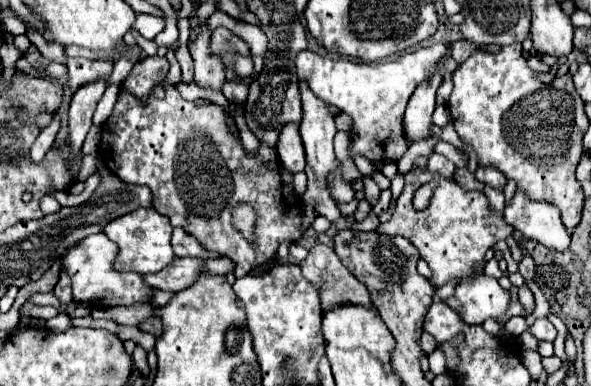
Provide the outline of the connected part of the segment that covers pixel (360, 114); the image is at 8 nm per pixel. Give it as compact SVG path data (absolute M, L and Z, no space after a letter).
M434 43L414 53L404 53L388 63L352 63L348 59L330 59L308 49L300 51L292 63L298 81L308 83L310 91L330 105L338 107L352 119L350 131L350 159L354 153L364 155L372 163L398 163L408 149L404 135L404 111L416 87L436 73L436 61L448 55L446 43Z

